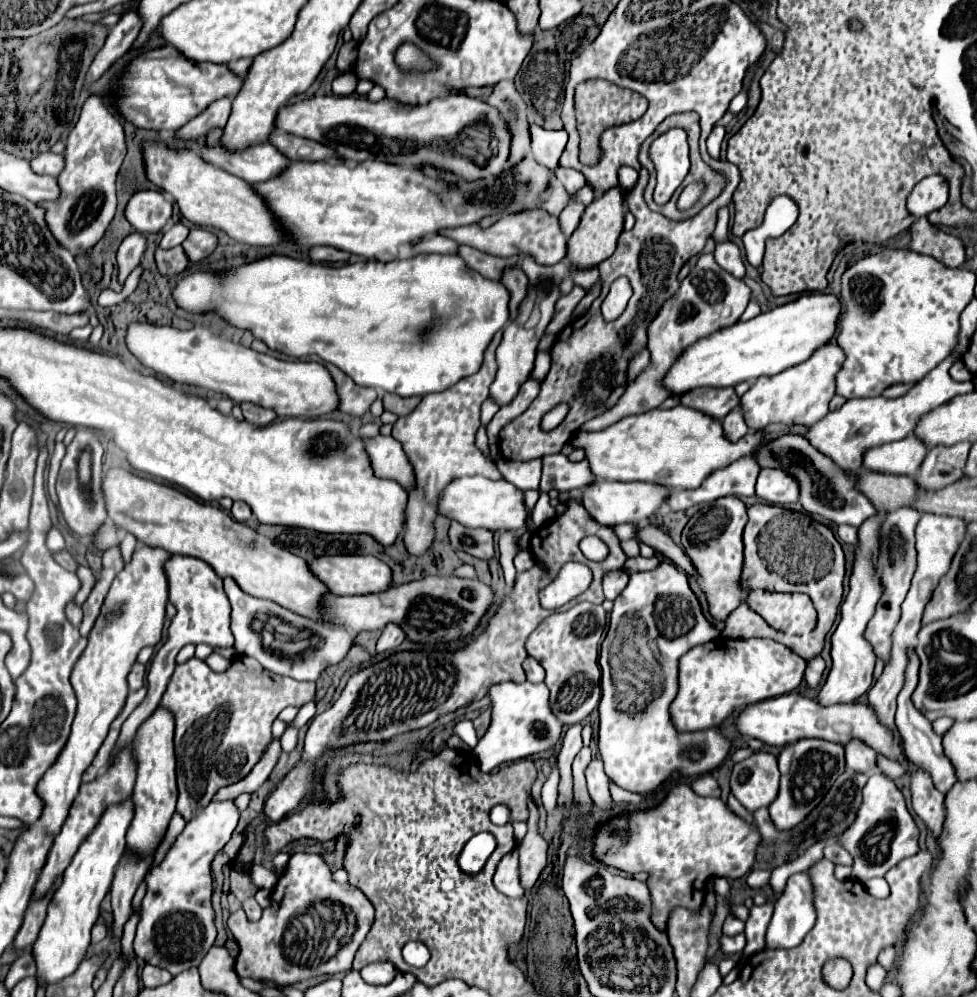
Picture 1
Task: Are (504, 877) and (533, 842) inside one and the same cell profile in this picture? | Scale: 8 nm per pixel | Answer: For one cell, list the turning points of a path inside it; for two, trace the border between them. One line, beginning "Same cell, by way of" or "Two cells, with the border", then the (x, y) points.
Two cells, with the border (517, 849), (520, 864), (520, 881), (522, 881), (523, 888), (526, 891)

